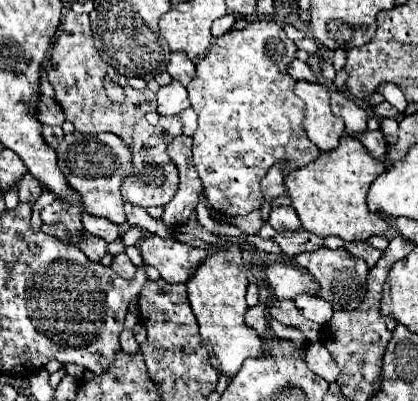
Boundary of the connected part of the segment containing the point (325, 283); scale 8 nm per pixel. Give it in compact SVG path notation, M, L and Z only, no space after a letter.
M319 247L317 251L305 251L301 255L297 255L297 261L319 281L319 297L329 301L333 311L353 311L361 305L361 301L365 299L367 293L367 273L369 267L363 259L357 259L353 255L349 255L345 249L325 249Z

